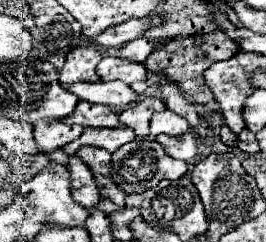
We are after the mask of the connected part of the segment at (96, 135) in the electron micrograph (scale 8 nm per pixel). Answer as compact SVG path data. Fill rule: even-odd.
M83 128L83 134L77 140L65 144L63 150L67 156L73 156L81 146L95 146L107 152L115 152L131 140L135 140L135 134L129 128Z

